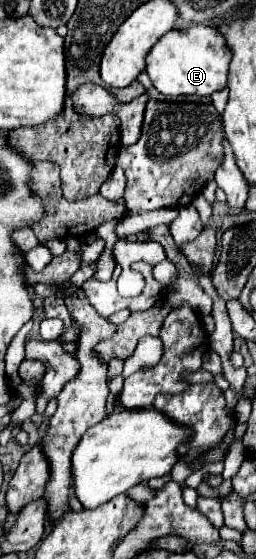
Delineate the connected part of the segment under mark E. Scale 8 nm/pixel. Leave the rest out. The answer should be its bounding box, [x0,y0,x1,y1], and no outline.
[145,25,231,97]

